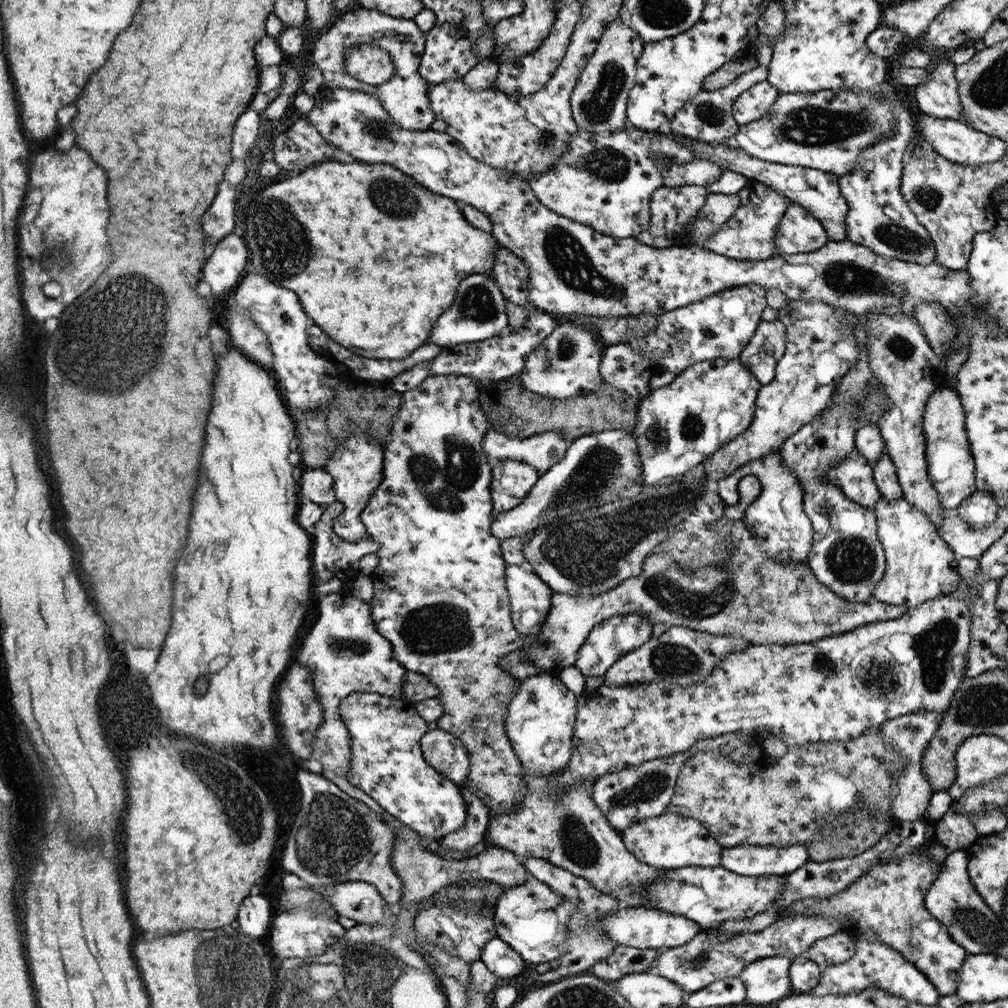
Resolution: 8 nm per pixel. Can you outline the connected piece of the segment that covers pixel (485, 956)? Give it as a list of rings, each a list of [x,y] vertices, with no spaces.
[[[498,937],[485,944],[480,959],[488,970],[500,978],[521,974],[526,964],[516,950]]]

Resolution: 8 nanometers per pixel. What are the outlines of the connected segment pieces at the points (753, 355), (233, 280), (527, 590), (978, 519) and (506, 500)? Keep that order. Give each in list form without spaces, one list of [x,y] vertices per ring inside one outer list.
[[[780,318],[768,322],[762,320],[758,326],[757,333],[739,354],[741,362],[748,367],[749,371],[761,381],[762,386],[768,384],[776,377],[776,366],[778,360],[784,356],[786,350],[786,327]]]
[[[234,232],[217,242],[200,275],[210,285],[213,298],[232,292],[243,280],[242,272],[247,268],[248,249],[247,244]]]
[[[505,565],[509,597],[512,599],[512,619],[521,636],[539,636],[545,618],[551,607],[554,591],[533,571],[524,570],[521,565]]]
[[[977,489],[958,505],[957,511],[967,523],[981,529],[996,520],[998,504],[991,492]]]
[[[515,460],[498,461],[491,470],[490,496],[493,521],[499,514],[521,504],[541,473]]]

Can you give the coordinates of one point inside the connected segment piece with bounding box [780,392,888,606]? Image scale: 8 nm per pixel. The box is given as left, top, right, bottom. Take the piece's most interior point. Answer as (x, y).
(847, 556)

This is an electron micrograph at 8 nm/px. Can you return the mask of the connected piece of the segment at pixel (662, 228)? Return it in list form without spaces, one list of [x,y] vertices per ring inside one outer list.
[[[661,186],[650,198],[650,228],[641,232],[636,238],[650,246],[662,248],[687,244],[686,231],[698,223],[696,216],[705,205],[709,193],[706,186]]]

